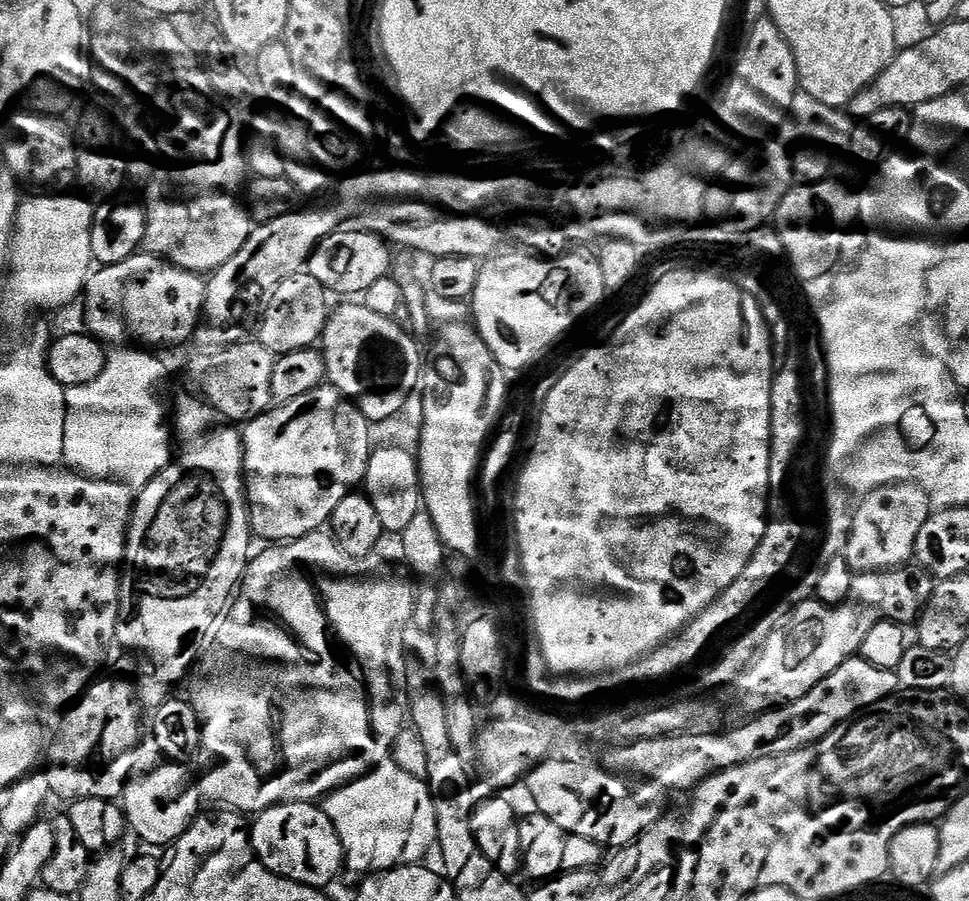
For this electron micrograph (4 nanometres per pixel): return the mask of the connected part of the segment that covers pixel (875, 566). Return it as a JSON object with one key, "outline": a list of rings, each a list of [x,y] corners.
{"outline":[[[888,484],[867,493],[862,516],[854,523],[848,539],[849,566],[857,573],[891,572],[905,567],[915,557],[918,530],[926,526],[934,509],[919,484]]]}

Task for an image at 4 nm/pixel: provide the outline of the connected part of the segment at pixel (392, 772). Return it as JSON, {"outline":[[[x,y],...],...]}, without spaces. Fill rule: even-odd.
{"outline":[[[405,730],[396,740],[387,766],[347,784],[323,801],[324,812],[344,847],[347,871],[379,874],[391,868],[416,866],[431,848],[433,851],[436,819],[427,778],[423,744],[415,731]]]}

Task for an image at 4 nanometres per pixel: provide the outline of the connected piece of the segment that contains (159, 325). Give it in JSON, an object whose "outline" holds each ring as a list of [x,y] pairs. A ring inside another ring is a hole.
{"outline":[[[147,254],[131,256],[126,262],[105,264],[96,271],[91,273],[82,301],[83,327],[97,340],[108,346],[131,342],[144,350],[160,350],[156,348],[184,344],[197,335],[208,301],[208,280],[201,273],[187,272]]]}

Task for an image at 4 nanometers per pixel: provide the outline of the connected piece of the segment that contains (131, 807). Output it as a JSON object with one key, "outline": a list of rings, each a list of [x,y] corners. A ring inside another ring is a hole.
{"outline":[[[160,762],[157,768],[152,768],[149,772],[137,771],[129,779],[124,787],[122,811],[131,835],[133,832],[142,843],[153,844],[156,848],[167,849],[175,845],[201,811],[200,789],[188,777],[188,771],[182,764]]]}

